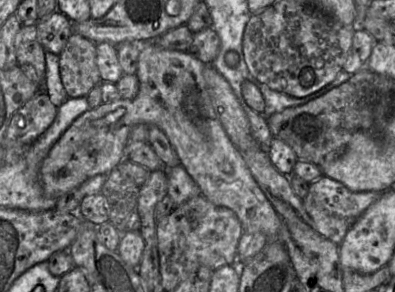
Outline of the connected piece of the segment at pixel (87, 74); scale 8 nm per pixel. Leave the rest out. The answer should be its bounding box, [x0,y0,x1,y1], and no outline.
[59,33,101,97]

